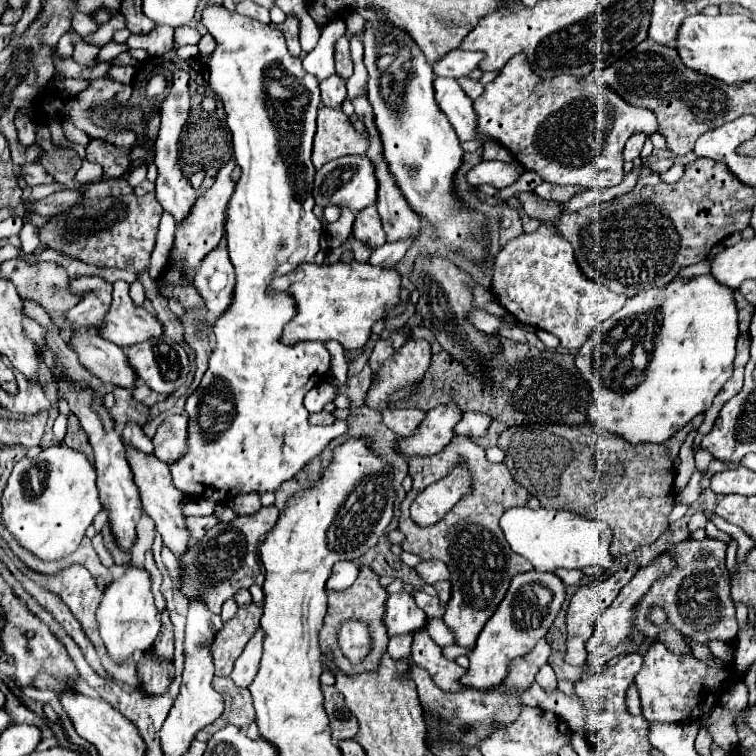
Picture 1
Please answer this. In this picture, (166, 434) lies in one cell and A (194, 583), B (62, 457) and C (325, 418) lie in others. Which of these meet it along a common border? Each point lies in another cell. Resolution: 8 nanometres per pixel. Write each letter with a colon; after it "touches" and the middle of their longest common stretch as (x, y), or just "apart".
A: apart
B: apart
C: apart

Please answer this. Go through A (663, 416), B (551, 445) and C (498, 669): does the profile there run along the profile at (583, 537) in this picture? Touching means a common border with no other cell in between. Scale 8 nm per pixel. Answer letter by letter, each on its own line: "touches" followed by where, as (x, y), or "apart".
A: apart
B: touches (586, 519)
C: touches (543, 572)

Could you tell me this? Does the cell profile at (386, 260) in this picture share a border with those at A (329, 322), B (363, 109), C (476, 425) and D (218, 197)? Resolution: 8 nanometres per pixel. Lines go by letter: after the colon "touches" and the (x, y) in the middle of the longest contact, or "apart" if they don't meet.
A: touches (380, 266)
B: touches (399, 240)
C: apart
D: apart

